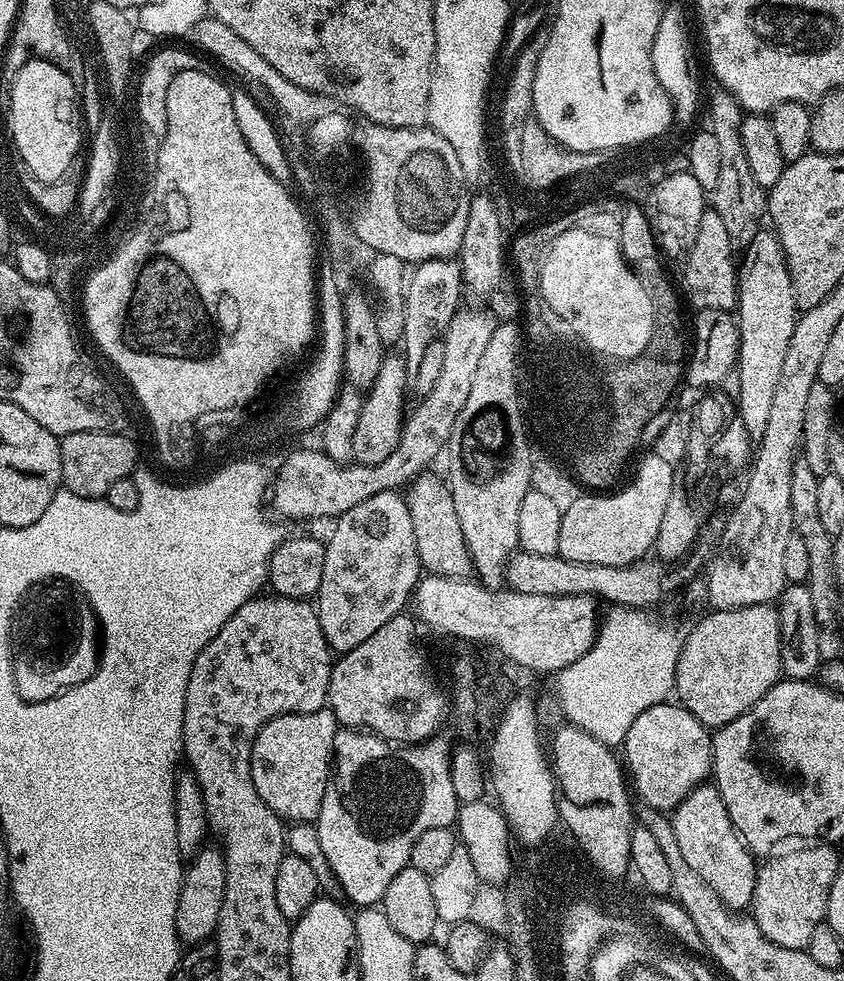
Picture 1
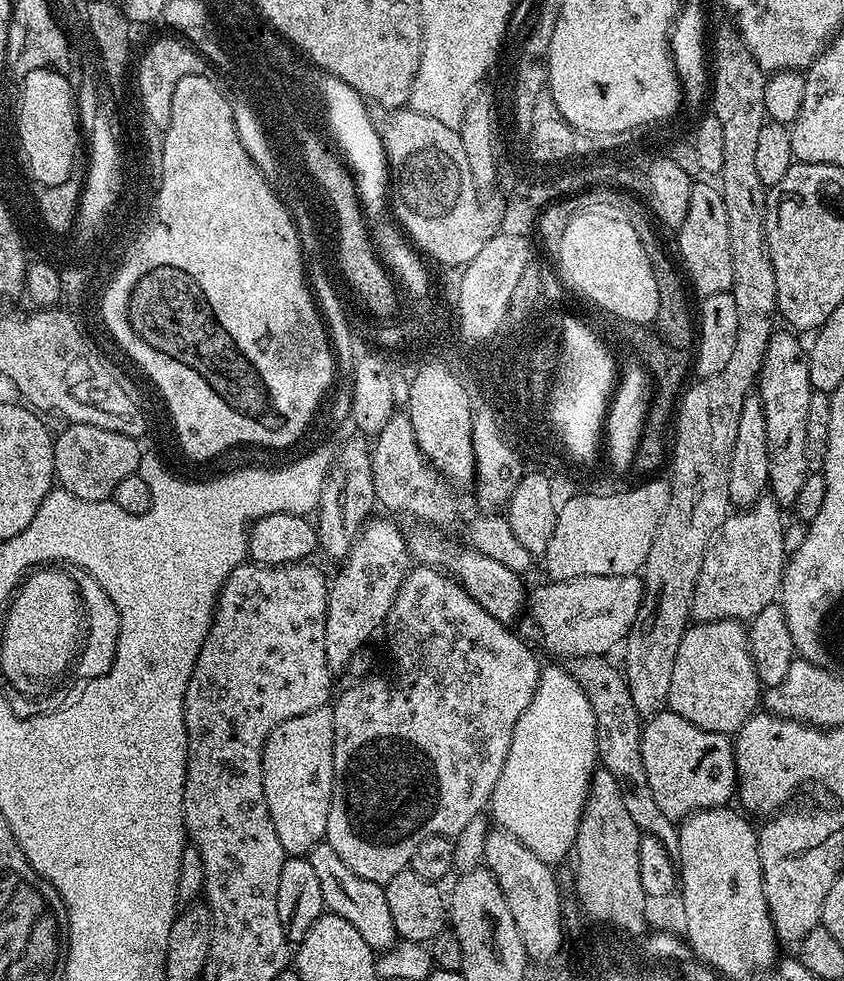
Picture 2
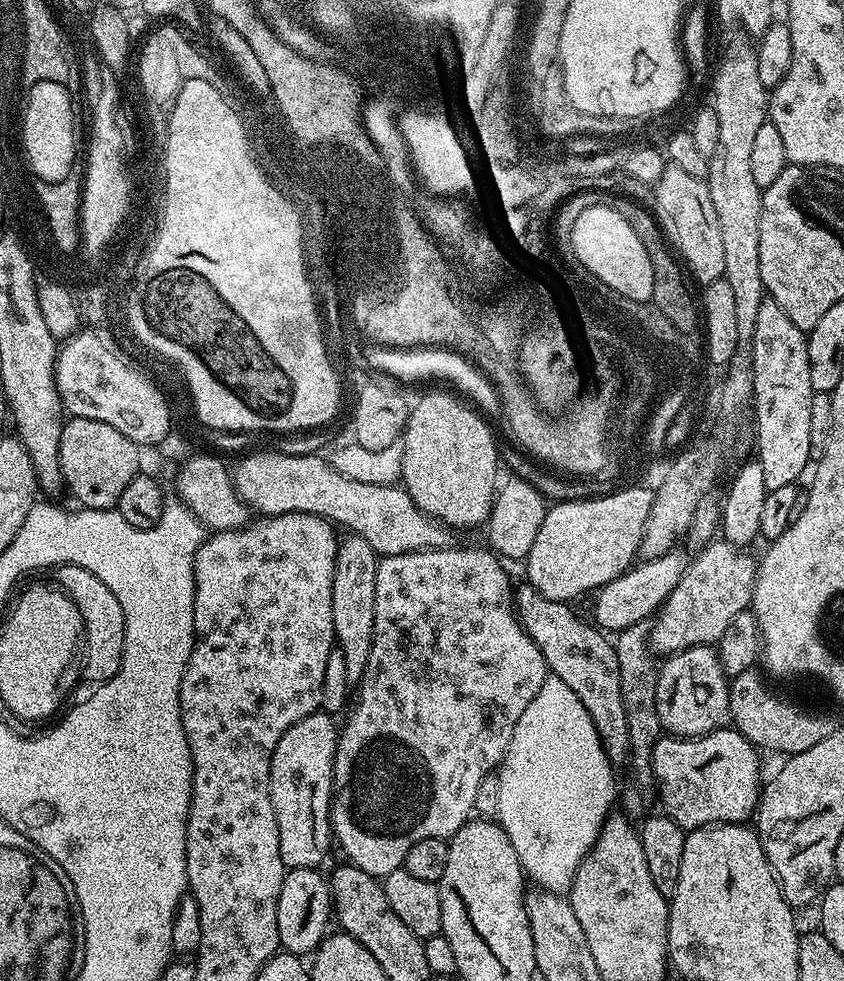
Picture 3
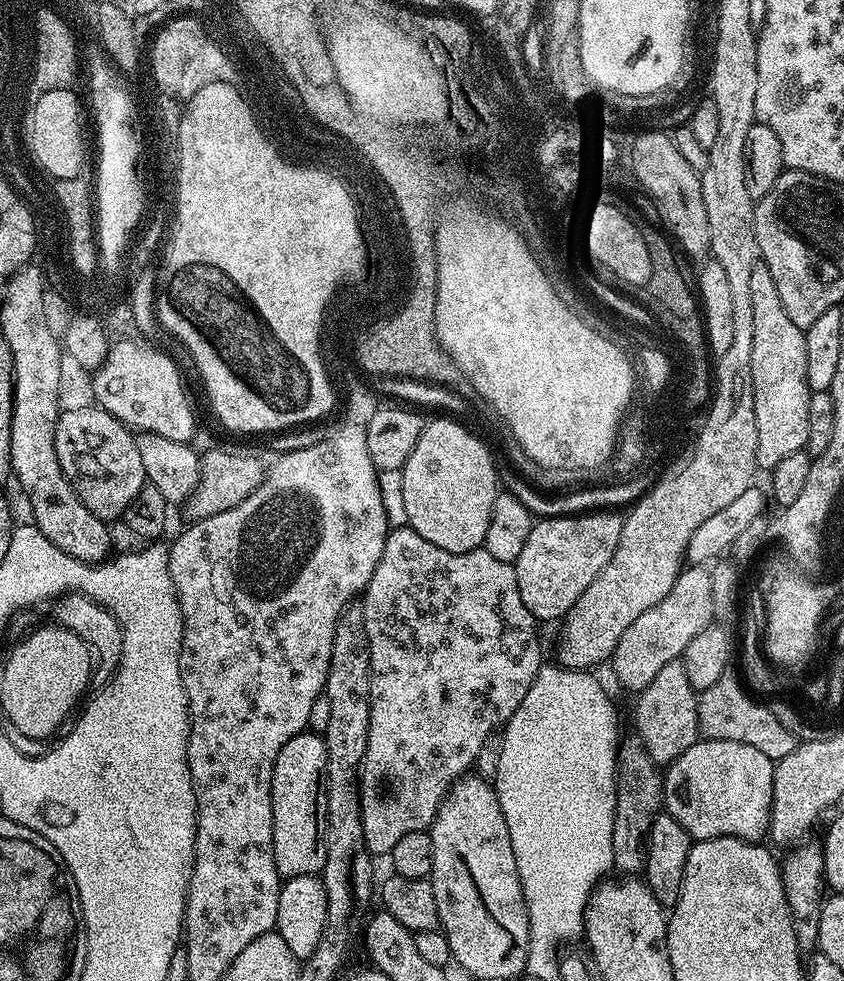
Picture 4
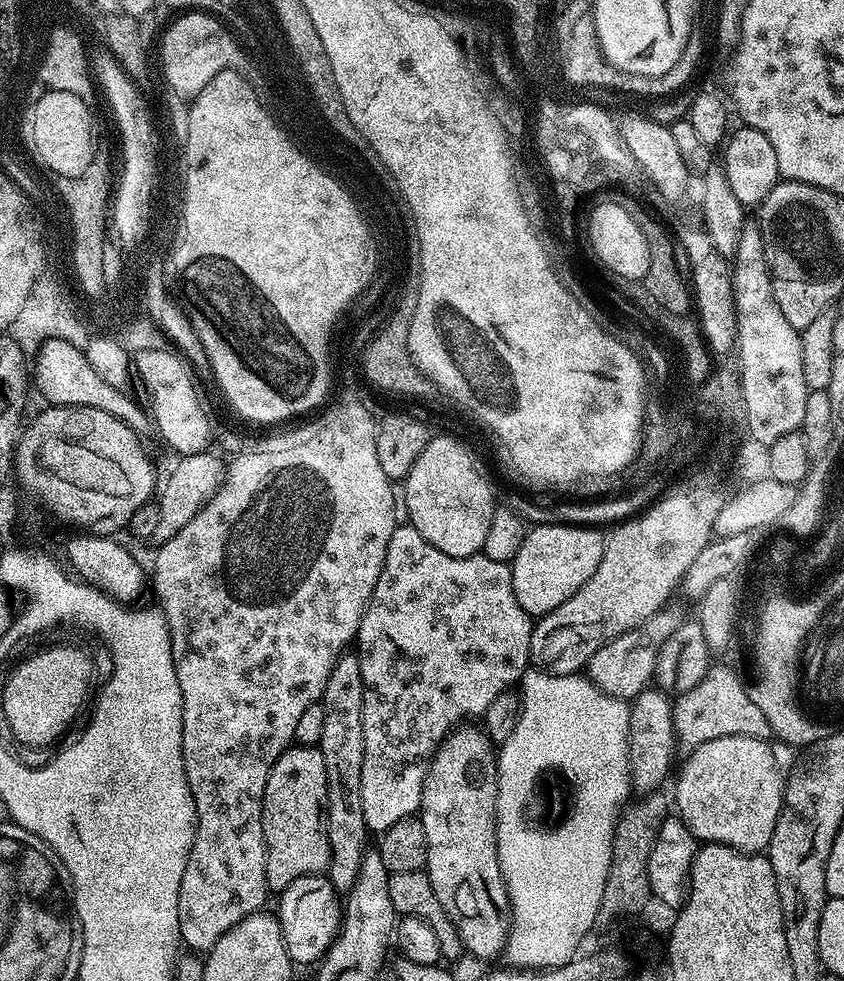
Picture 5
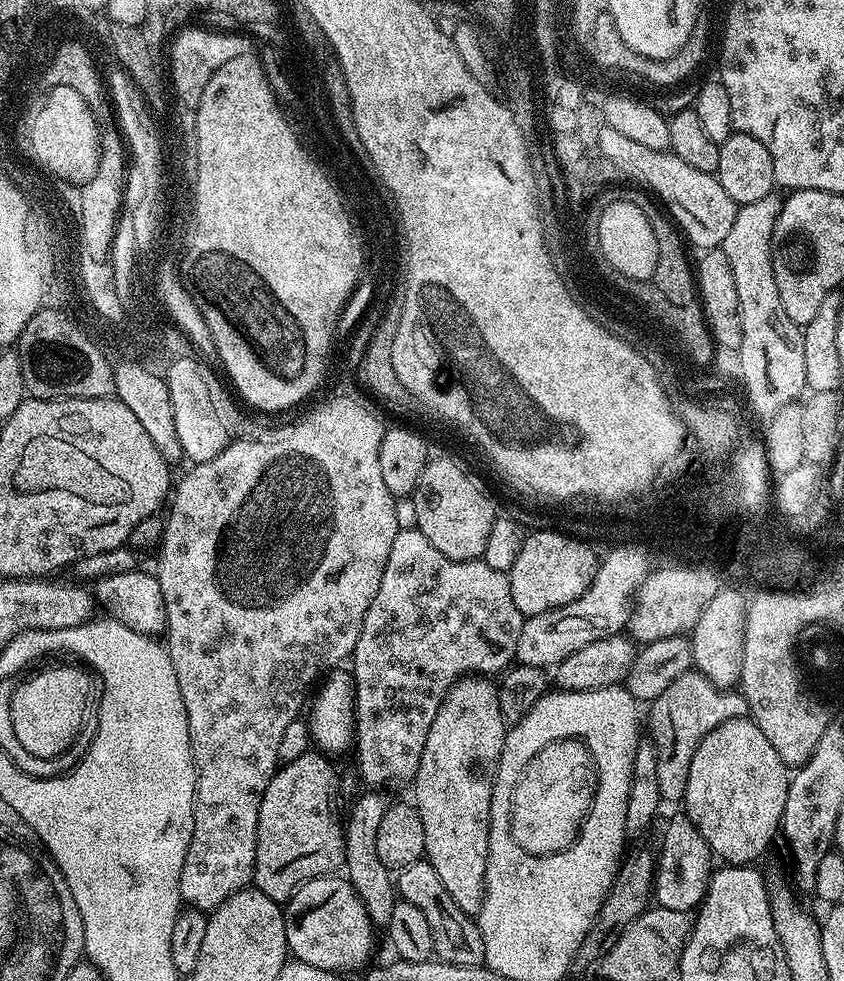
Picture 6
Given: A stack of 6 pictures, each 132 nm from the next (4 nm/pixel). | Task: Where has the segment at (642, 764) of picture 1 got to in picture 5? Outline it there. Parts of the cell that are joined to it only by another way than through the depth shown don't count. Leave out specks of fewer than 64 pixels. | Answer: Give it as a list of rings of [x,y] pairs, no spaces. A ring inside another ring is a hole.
[[[727,736],[714,738],[714,742],[706,742],[687,753],[688,761],[681,766],[680,777],[676,780],[674,808],[681,822],[691,830],[697,841],[723,844],[736,852],[749,854],[760,854],[767,849],[780,817],[780,810],[784,807],[786,783],[785,777],[780,777],[780,768],[776,765],[772,746],[769,741],[758,738]]]

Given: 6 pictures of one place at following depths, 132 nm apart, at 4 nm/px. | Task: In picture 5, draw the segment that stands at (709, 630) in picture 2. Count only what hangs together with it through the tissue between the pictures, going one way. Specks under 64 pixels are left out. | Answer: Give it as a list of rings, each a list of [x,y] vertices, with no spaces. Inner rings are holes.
[[[649,686],[635,696],[628,706],[628,769],[632,779],[632,792],[636,794],[652,794],[664,784],[668,771],[672,768],[672,754],[677,750],[675,743],[676,732],[672,726],[673,701],[667,700],[663,691]]]

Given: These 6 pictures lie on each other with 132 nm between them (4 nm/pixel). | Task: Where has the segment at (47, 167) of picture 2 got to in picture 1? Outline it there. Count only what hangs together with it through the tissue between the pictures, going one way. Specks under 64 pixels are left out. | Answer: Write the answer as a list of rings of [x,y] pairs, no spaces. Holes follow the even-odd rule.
[[[30,59],[26,62],[29,68],[17,79],[16,93],[10,94],[10,128],[16,131],[18,153],[24,155],[24,161],[32,164],[32,172],[40,175],[40,180],[58,178],[64,173],[66,160],[72,157],[70,149],[81,143],[84,137],[81,101],[78,99],[77,81],[69,73],[46,60]]]

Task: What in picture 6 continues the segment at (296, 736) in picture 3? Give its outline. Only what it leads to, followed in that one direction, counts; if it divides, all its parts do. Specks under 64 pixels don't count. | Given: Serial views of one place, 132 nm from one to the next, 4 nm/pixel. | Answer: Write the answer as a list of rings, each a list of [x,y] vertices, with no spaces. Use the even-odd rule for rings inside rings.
[[[309,750],[294,762],[277,767],[266,794],[262,794],[262,806],[258,810],[258,838],[256,839],[256,875],[254,887],[266,898],[287,902],[308,880],[339,873],[344,866],[344,824],[342,812],[336,809],[336,791],[340,780],[336,768],[327,755]]]

